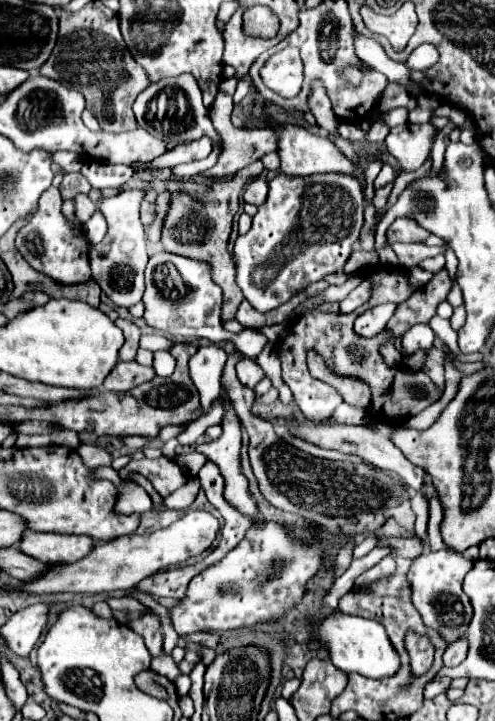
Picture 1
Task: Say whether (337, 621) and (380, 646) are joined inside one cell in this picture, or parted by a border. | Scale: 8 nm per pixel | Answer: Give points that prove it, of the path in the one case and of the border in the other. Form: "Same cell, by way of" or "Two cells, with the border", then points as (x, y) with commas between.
Same cell, by way of (360, 638)

